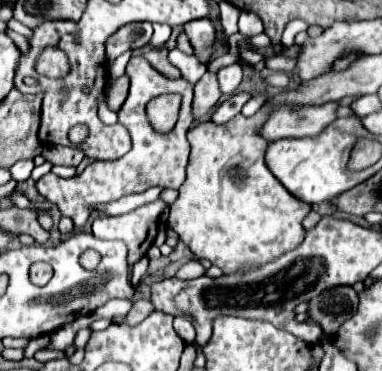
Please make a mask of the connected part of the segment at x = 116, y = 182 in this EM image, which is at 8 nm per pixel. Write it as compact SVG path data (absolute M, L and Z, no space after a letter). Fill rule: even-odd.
M134 54L130 58L126 74L130 76L130 94L118 112L118 122L130 130L132 150L118 160L94 160L92 164L88 164L84 168L82 174L78 174L74 178L66 180L66 178L60 178L60 176L48 172L46 176L42 176L36 182L38 194L44 200L52 202L64 216L70 216L74 220L76 228L82 228L86 224L90 212L94 212L94 208L98 204L108 204L108 202L120 200L122 196L128 196L128 194L146 192L152 186L180 188L186 178L186 164L188 164L188 154L190 154L186 132L188 132L190 124L194 122L194 116L192 116L194 86L186 78L170 80L170 78L162 76L158 70L152 70L152 64L146 58L142 58L142 54ZM160 94L180 94L182 96L178 122L166 134L156 132L150 126L148 116L146 116L146 104Z

